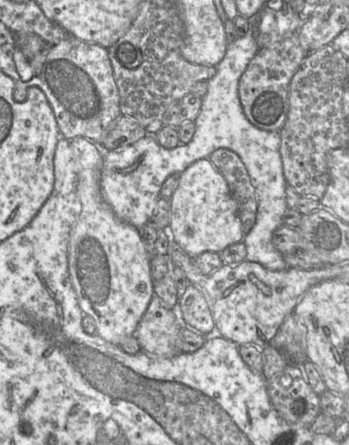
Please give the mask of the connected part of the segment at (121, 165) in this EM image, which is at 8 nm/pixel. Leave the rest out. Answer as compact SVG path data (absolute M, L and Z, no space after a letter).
M251 28L243 38L228 43L224 58L216 66L216 74L207 81L208 90L194 120L193 138L188 143L166 149L157 143L154 136L146 135L124 148L103 151L100 189L104 201L115 215L141 231L160 198L162 184L170 175L180 174L192 163L208 158L219 148L230 149L244 163L257 199L255 223L242 240L246 247L246 260L259 263L268 270L279 271L288 268L283 255L272 242L273 233L283 225L283 216L287 210L287 182L280 155L280 132L265 131L254 126L244 114L238 94L239 80L258 51Z

